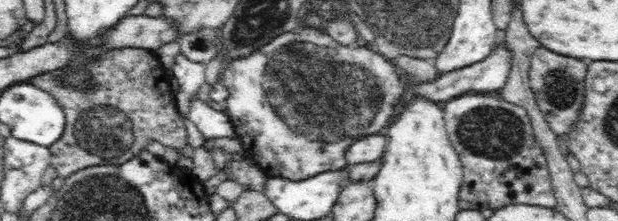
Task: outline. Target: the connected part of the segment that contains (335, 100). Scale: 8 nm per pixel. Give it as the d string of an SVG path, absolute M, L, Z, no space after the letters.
M302 26L294 31L277 35L269 42L269 44L265 44L265 46L262 46L259 50L255 50L251 56L239 58L239 60L235 60L235 62L231 62L224 66L220 81L221 84L227 88L229 95L222 102L223 111L229 118L231 125L233 125L236 136L241 140L241 144L243 144L243 147L247 152L246 155L254 162L258 169L269 177L281 177L299 182L303 179L311 178L316 174L322 173L324 170L333 170L347 166L348 163L346 162L344 152L347 150L348 146L351 146L356 139L367 138L368 135L381 132L383 127L387 127L388 123L391 123L391 118L394 116L393 114L395 114L395 102L403 102L403 98L407 98L407 96L411 96L411 94L414 94L415 98L430 99L431 102L444 102L459 97L461 94L471 92L493 92L496 89L501 88L507 82L511 70L511 60L513 60L511 49L507 48L507 43L504 41L496 43L494 48L491 49L491 52L482 61L463 67L462 69L455 69L449 73L443 73L441 78L435 80L435 82L410 85L408 81L403 78L400 69L395 66L394 62L388 61L374 48L368 47L362 43L353 46L343 45L333 39L331 35L327 34L325 29Z

